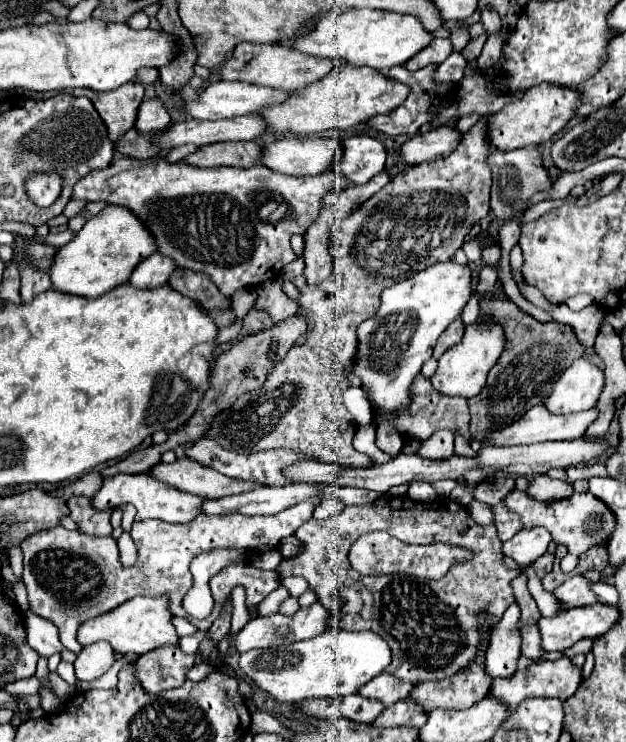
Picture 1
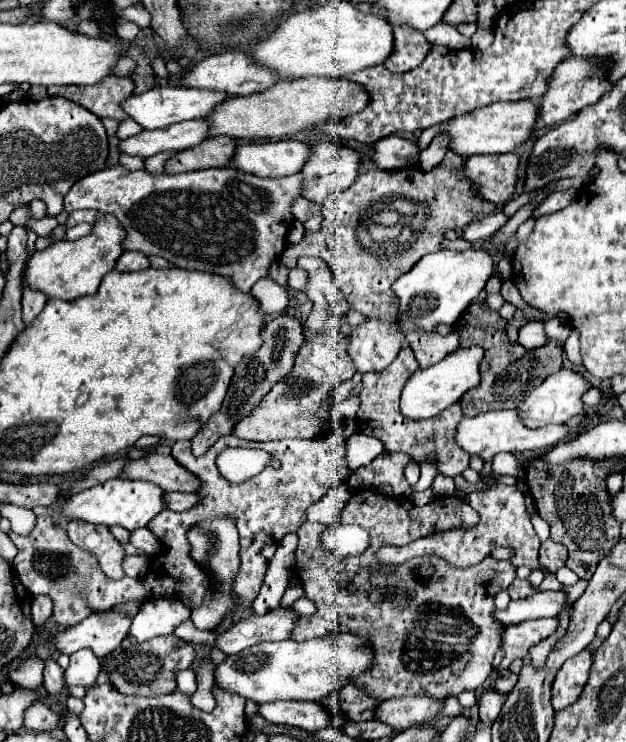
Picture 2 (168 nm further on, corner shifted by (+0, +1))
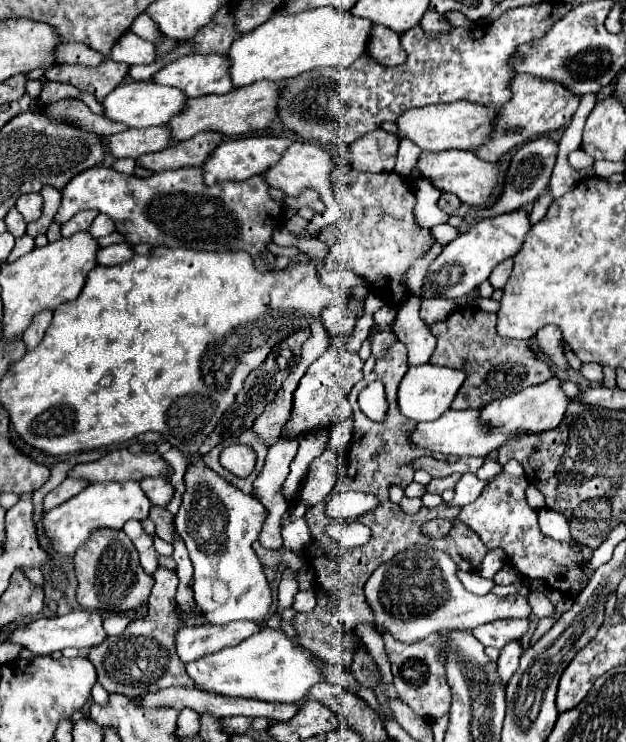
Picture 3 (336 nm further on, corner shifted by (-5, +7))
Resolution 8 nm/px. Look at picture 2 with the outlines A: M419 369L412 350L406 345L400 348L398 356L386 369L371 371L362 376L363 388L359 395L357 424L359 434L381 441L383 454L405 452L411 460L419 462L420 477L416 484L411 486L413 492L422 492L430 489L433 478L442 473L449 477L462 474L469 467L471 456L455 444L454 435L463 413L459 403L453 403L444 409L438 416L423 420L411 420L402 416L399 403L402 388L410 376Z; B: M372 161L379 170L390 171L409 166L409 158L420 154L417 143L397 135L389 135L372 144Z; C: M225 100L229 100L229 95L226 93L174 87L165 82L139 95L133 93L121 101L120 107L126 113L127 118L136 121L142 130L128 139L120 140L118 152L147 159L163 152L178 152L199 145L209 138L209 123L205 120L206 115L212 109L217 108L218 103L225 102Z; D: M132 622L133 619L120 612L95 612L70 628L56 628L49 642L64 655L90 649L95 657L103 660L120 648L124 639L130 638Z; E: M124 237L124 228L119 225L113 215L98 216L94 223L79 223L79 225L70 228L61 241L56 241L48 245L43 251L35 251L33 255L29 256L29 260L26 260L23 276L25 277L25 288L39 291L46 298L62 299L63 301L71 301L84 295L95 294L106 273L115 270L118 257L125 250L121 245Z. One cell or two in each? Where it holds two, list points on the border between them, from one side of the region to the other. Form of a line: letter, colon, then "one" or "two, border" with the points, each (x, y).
A: two, border (419, 462), (432, 459), (439, 472)
B: one
C: two, border (204, 119), (191, 118), (174, 122), (161, 128), (142, 130)
D: one
E: two, border (94, 223), (87, 235), (73, 240), (65, 238)

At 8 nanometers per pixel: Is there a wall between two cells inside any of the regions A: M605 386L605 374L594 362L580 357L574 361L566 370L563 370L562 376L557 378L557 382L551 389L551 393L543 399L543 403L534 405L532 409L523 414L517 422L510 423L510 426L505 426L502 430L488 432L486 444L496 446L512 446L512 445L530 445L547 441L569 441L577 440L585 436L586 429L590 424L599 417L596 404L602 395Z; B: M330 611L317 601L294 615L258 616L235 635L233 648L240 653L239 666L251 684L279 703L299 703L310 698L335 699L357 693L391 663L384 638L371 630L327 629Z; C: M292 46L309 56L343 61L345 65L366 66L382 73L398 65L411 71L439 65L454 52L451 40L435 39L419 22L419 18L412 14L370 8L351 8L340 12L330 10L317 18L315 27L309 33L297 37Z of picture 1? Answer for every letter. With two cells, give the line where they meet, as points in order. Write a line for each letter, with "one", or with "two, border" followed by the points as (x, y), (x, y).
A: two, border (542, 404), (553, 413), (582, 411), (589, 407), (595, 407)
B: two, border (327, 630), (307, 639), (293, 641), (289, 644), (247, 649), (240, 653)
C: two, border (434, 38), (424, 49), (419, 50), (403, 65)

